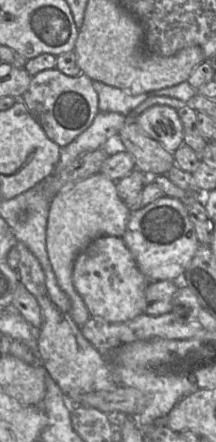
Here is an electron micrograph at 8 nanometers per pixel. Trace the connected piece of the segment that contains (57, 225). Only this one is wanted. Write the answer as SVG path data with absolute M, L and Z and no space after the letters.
M102 173L89 176L64 186L50 202L46 227L46 250L59 287L68 296L73 321L82 327L90 318L90 313L74 288L72 271L79 252L97 237L109 235L122 237L132 213L119 197L116 182Z

